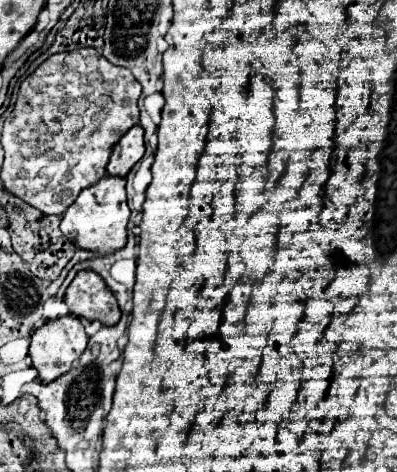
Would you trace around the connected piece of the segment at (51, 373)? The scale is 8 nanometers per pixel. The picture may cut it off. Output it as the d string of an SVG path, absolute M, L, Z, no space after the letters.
M63 316L51 322L45 322L39 330L33 332L31 336L31 346L29 346L29 356L31 356L31 366L39 372L39 380L43 384L49 384L51 380L57 380L63 376L63 372L71 370L71 364L79 360L79 356L87 348L87 334L79 318L75 316Z

